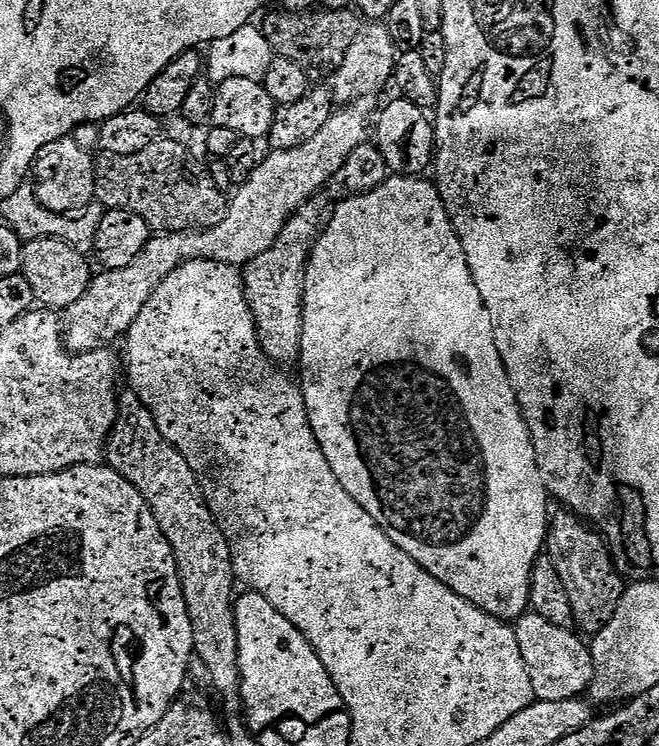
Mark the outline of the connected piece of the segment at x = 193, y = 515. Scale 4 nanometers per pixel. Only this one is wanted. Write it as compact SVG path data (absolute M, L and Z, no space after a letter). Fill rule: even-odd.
M131 390L118 396L116 421L106 445L106 460L112 469L125 476L144 496L174 550L182 590L194 630L194 652L204 663L220 696L236 700L240 695L240 663L236 610L232 596L234 548L217 513L213 512L206 488L200 485L187 455L158 430L154 414Z

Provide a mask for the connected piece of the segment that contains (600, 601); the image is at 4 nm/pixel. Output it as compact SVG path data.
M560 510L560 513L553 515L548 529L546 541L546 552L552 556L554 566L557 567L558 574L561 575L562 583L566 586L566 591L570 596L570 604L573 606L573 621L578 625L581 633L595 634L610 622L618 602L624 596L626 587L621 573L616 571L616 562L612 559L612 553L601 533L597 531L591 523L585 522L571 510Z

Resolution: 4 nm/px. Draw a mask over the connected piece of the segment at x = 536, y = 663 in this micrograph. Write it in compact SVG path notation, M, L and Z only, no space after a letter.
M533 610L525 612L515 621L514 627L518 638L518 650L522 650L522 662L526 670L530 670L530 682L534 686L536 700L574 700L583 697L591 689L592 654L589 645L585 641L583 644L579 640L581 637L571 627L563 628L548 622Z

